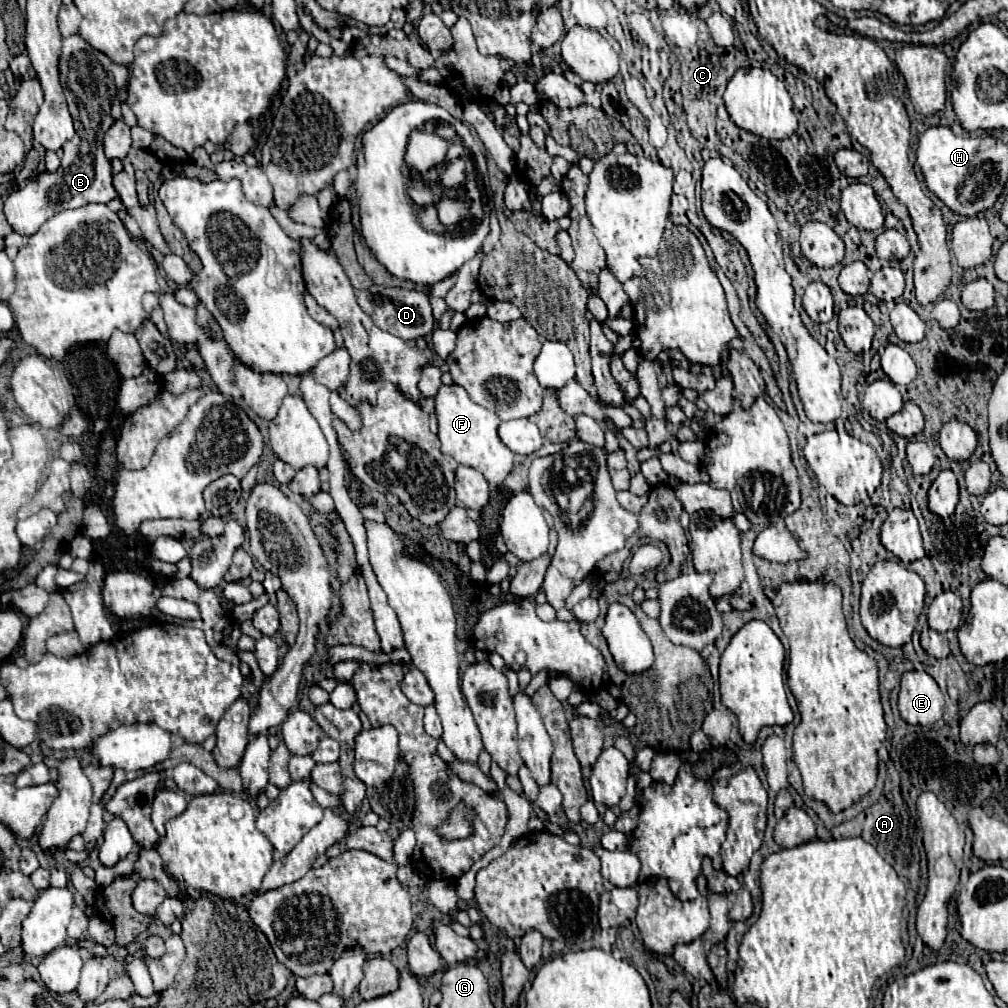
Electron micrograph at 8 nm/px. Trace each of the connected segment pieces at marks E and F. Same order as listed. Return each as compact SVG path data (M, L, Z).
M906 671L900 683L898 709L910 725L932 725L944 715L946 703L938 683L928 673Z
M440 385L434 401L436 401L442 453L452 455L460 465L478 469L480 473L486 475L490 483L502 483L502 479L512 471L514 453L498 437L498 425L500 425L498 415L470 401L468 393L460 385Z

